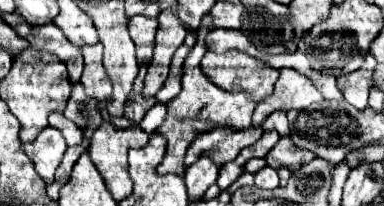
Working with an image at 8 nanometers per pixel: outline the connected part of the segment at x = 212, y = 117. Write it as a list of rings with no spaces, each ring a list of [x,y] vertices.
[[[190,63],[184,65],[182,91],[178,97],[174,97],[170,101],[170,105],[166,103],[166,107],[170,111],[166,113],[164,125],[160,125],[156,129],[156,133],[164,135],[168,139],[166,155],[164,155],[162,163],[158,165],[160,175],[176,173],[176,175],[184,177],[184,153],[190,147],[190,143],[196,139],[196,135],[208,133],[210,129],[216,129],[216,127],[228,127],[228,129],[238,129],[238,131],[248,129],[250,121],[252,121],[252,111],[256,107],[254,101],[250,101],[248,93],[226,93],[224,89],[216,89],[198,65],[194,65],[194,67],[188,67],[188,65]]]

